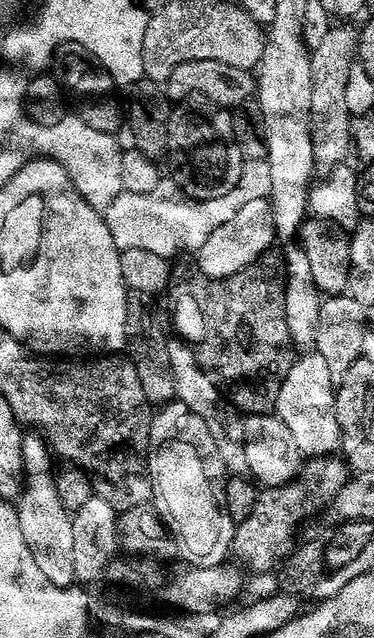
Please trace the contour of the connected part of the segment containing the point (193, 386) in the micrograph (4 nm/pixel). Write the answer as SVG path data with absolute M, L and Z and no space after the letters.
M179 338L168 341L170 354L170 370L174 378L175 399L181 400L202 422L206 422L206 430L210 430L210 438L214 438L214 446L218 446L218 454L222 454L225 469L232 474L248 472L246 464L246 446L244 445L244 421L241 413L228 402L228 397L220 391L220 387L198 366L198 358L192 353L192 347Z

